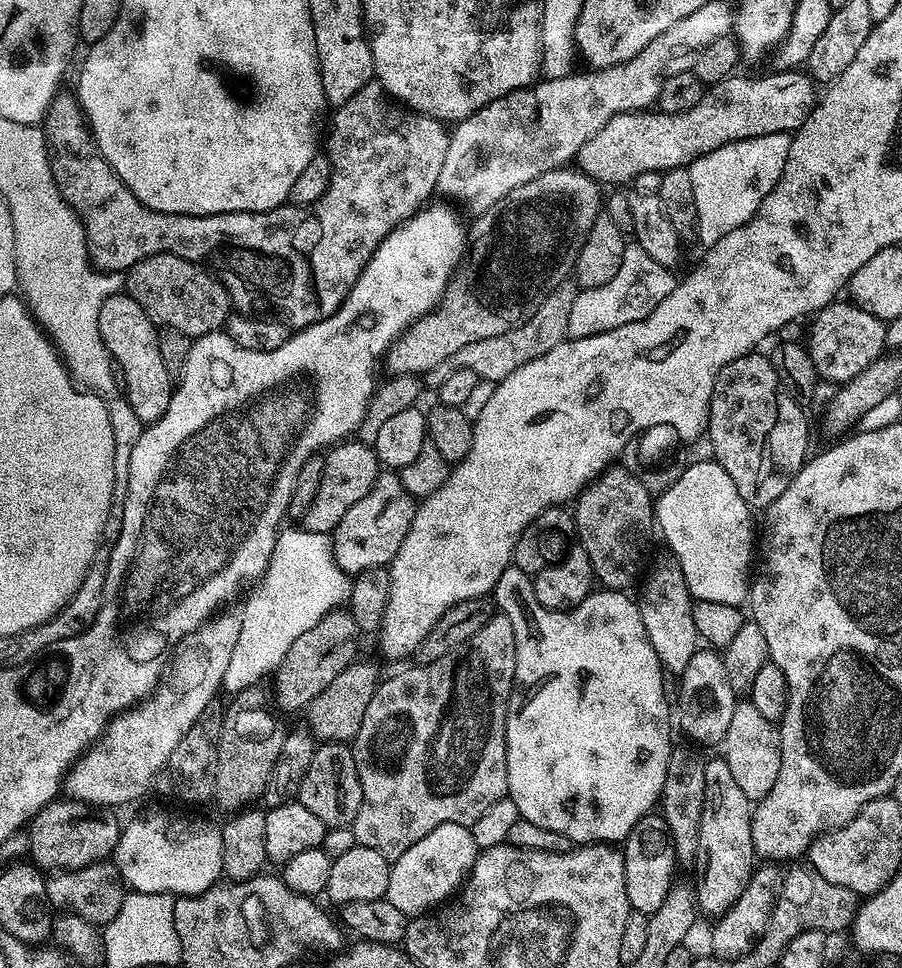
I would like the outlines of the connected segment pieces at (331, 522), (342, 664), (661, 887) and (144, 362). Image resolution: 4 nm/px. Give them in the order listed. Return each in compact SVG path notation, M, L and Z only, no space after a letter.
M352 438L329 447L324 456L322 482L318 482L318 494L314 494L314 502L310 502L310 510L306 510L302 521L303 531L329 534L335 532L338 522L342 522L342 514L346 514L346 510L350 510L354 502L370 494L381 471L382 465L376 459L375 447L362 444L359 439Z
M337 610L326 614L318 626L310 626L306 634L301 634L295 640L294 646L286 650L286 658L276 668L274 681L276 680L276 700L284 712L296 712L307 709L308 704L346 670L357 659L356 636L358 629L354 618L347 610Z
M649 814L641 818L622 842L622 851L626 866L626 898L633 912L640 912L646 917L653 916L658 906L666 902L666 894L670 894L674 883L672 875L678 865L676 848L672 845L672 835L668 832L663 816Z
M117 294L102 302L102 310L98 314L98 330L113 361L122 364L126 376L122 391L128 398L128 405L132 407L134 414L138 414L144 425L158 422L170 406L174 376L166 370L166 362L162 362L162 353L158 350L157 325L144 313L142 306L134 302L134 298Z

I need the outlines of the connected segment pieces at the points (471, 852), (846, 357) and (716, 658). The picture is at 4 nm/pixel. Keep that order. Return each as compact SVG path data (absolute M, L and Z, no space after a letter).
M421 842L410 846L410 850L400 856L398 866L393 867L390 898L394 906L405 910L435 909L441 902L447 901L450 894L457 891L458 886L463 885L468 873L471 872L472 861L478 855L475 844L471 842L465 842L465 844L432 843Z
M840 303L828 304L811 317L806 339L806 347L816 367L817 377L821 381L829 380L832 386L850 382L850 378L862 374L862 370L866 370L870 362L886 352L885 321L874 318L874 314L866 314L866 310L862 310L857 304Z
M698 648L687 662L686 670L680 677L680 704L676 722L693 743L721 743L730 726L731 715L738 700L726 675L723 655L712 648Z

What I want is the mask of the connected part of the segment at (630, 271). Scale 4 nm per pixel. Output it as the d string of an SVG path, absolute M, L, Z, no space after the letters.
M635 242L629 243L624 250L622 266L618 266L618 274L606 282L606 286L580 288L574 298L574 306L570 306L570 322L568 336L571 339L586 338L594 334L602 334L614 330L618 326L626 326L626 322L638 322L650 314L664 298L674 290L678 283L673 269L662 266L642 250Z

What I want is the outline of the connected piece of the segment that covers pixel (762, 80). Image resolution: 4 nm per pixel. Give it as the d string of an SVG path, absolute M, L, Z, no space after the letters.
M772 70L769 76L727 76L722 82L711 85L700 100L690 110L681 112L662 112L645 110L643 112L620 112L587 140L579 150L579 171L585 172L590 179L607 186L628 186L638 174L647 172L669 172L672 168L691 166L702 154L710 154L710 150L718 150L718 146L726 146L730 142L738 142L742 138L758 138L762 134L793 133L806 122L812 107L818 99L817 89L811 76L800 70Z

